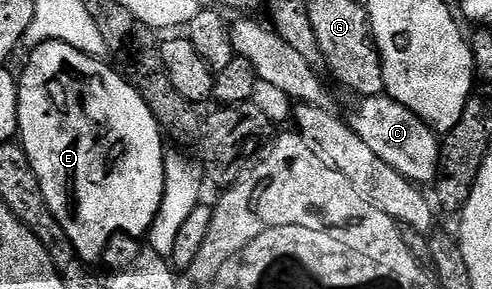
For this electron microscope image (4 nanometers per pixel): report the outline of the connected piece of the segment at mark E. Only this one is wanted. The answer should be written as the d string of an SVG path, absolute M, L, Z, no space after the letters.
M43 41L36 49L30 50L29 56L31 58L28 59L27 66L23 69L23 78L21 75L17 81L19 93L19 132L17 137L37 175L37 183L41 183L41 195L45 195L49 211L57 219L57 223L61 223L65 235L69 235L73 247L79 253L79 258L88 263L95 263L95 260L106 251L107 244L115 236L117 236L116 238L122 235L139 239L150 234L151 225L155 222L155 216L161 207L161 199L165 191L165 163L163 162L165 134L150 111L150 107L146 105L145 99L139 94L138 88L122 72L114 73L106 65L108 63L106 60L85 55L81 51L77 51L77 47L69 47L69 43L60 41Z

